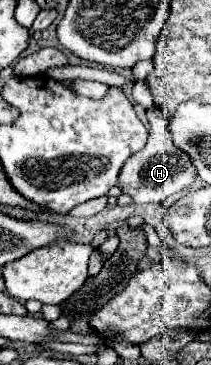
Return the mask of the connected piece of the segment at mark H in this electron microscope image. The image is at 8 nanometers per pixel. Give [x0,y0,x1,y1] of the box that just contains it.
[119,107,195,203]

